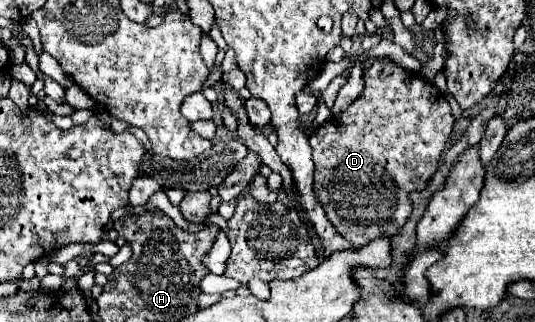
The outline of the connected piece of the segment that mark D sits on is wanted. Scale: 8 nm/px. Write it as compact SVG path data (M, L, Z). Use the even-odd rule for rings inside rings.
M382 58L382 60L376 60L370 68L366 68L364 72L364 92L360 98L356 98L346 112L342 112L340 116L332 116L326 124L322 124L312 136L310 136L310 146L312 146L312 158L314 158L314 194L318 198L318 202L322 204L322 208L326 210L326 216L328 220L334 224L334 228L338 230L338 234L342 238L346 238L352 246L362 246L366 244L368 240L374 240L374 238L380 238L380 236L394 236L400 232L400 228L406 224L408 216L412 214L412 198L410 194L412 192L422 192L426 190L428 186L428 180L432 178L432 174L438 170L438 164L440 164L440 156L442 156L442 150L446 146L446 142L450 140L450 134L452 134L452 128L454 128L454 118L450 114L450 106L448 106L448 100L446 96L430 82L426 82L420 74L416 72L410 72L410 70L404 70L400 68L398 64L394 64L390 58Z

